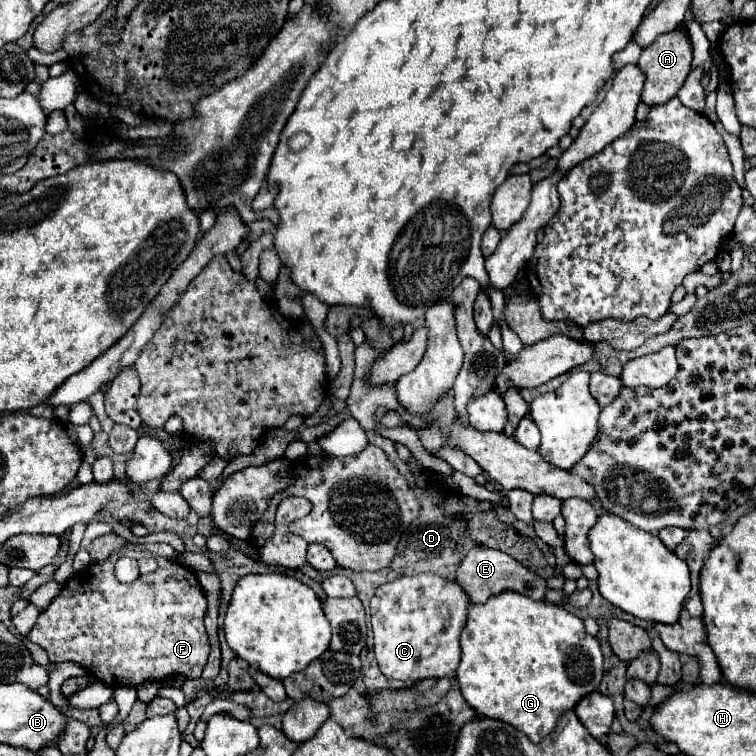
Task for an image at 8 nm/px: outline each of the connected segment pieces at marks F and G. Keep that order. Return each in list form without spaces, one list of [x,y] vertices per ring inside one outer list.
[[[132,549],[114,551],[106,561],[92,563],[86,569],[74,573],[62,585],[62,591],[52,599],[48,609],[38,615],[36,625],[28,633],[28,639],[44,647],[52,663],[74,661],[80,667],[84,667],[90,675],[94,675],[98,681],[108,683],[112,689],[124,685],[136,687],[144,681],[164,681],[166,677],[172,677],[176,673],[182,673],[188,679],[198,679],[210,655],[210,641],[204,629],[204,591],[196,579],[194,569],[164,557],[154,557],[158,569],[154,573],[140,575],[132,583],[120,583],[114,577],[114,563],[118,559],[140,559],[144,555],[148,553]]]
[[[512,591],[498,593],[484,605],[468,605],[468,619],[460,635],[460,649],[462,657],[456,669],[456,679],[462,697],[478,715],[514,725],[518,731],[526,733],[532,743],[540,743],[554,729],[556,719],[564,709],[572,709],[584,695],[596,691],[604,673],[600,643],[584,631],[582,619],[560,605],[532,601],[530,597]]]

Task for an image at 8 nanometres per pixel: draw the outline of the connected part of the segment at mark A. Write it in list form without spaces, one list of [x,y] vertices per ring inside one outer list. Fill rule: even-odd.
[[[674,29],[670,33],[656,37],[656,41],[652,45],[642,49],[638,67],[646,73],[646,83],[642,89],[642,101],[650,107],[670,101],[678,93],[678,89],[682,87],[684,79],[688,77],[688,73],[692,69],[692,43],[690,43],[688,35],[680,29]]]

